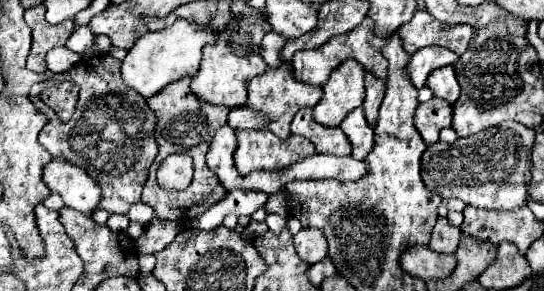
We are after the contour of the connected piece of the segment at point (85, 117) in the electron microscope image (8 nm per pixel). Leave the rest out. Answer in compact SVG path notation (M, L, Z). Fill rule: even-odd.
M111 54L83 58L65 76L81 88L75 116L71 122L59 124L49 108L47 124L39 132L39 142L51 156L63 154L69 162L85 168L85 172L101 186L103 196L97 208L107 210L109 214L127 214L129 206L141 200L147 170L157 156L157 142L153 136L157 118L143 96L123 84L119 68L121 60Z

